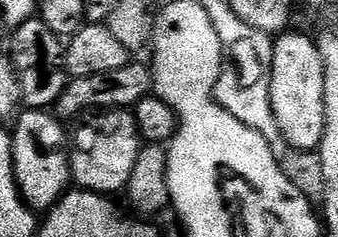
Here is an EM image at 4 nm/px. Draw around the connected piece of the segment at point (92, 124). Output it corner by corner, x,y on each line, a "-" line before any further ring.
101,109
85,116
80,123
76,134
73,132
70,137
68,163
72,167
71,180
79,188
89,189
92,193
123,194
130,183
130,175
134,175
134,163
138,163
142,148
135,112

